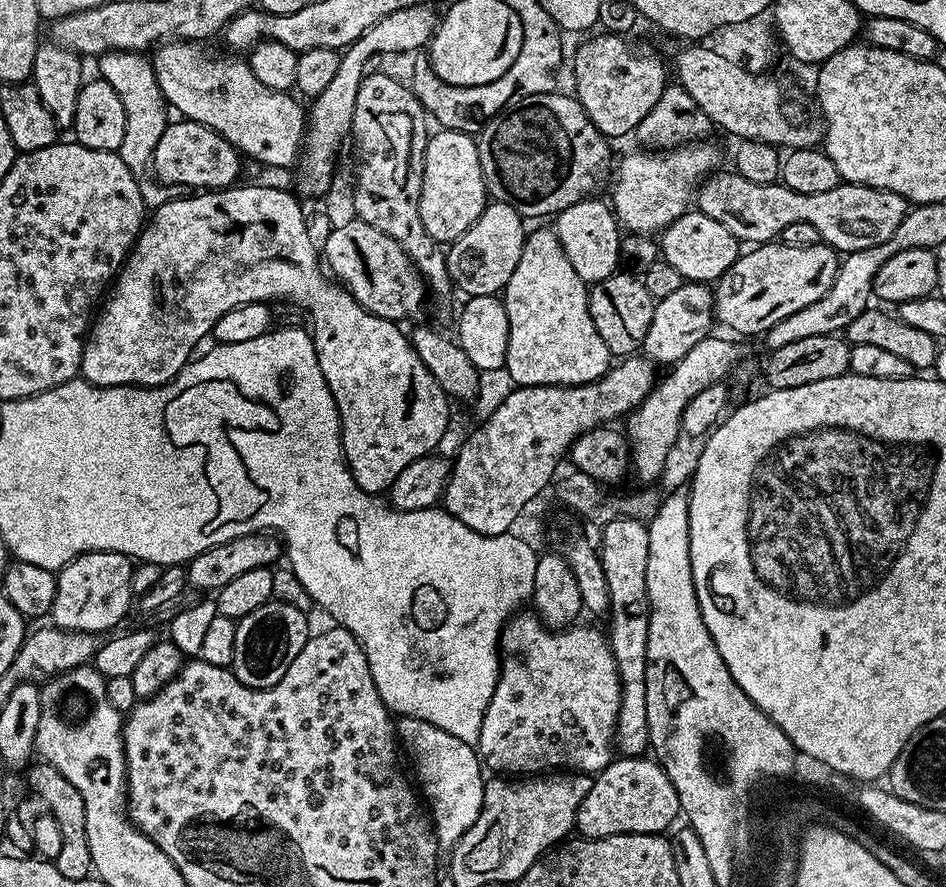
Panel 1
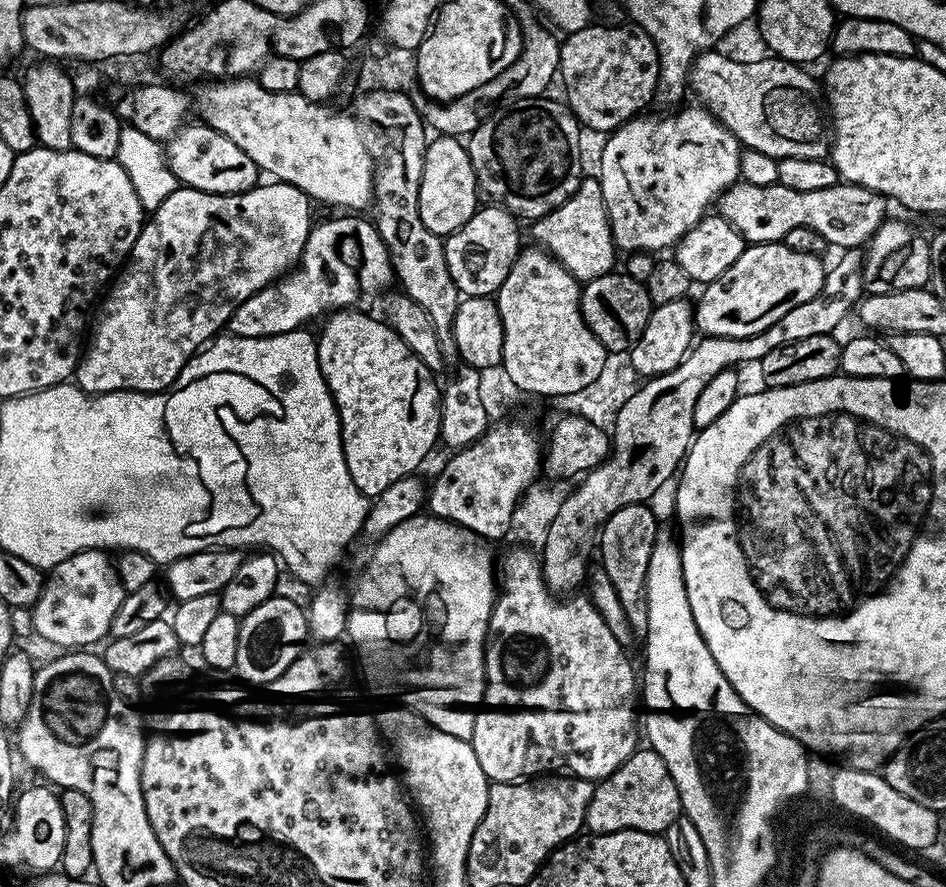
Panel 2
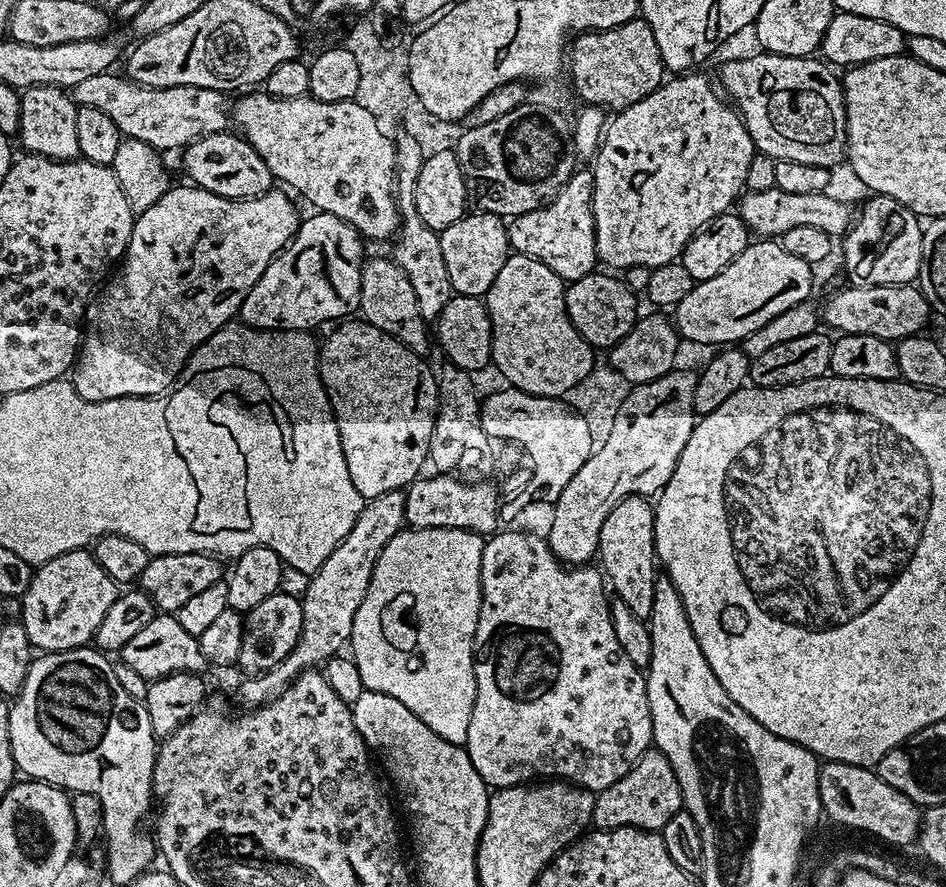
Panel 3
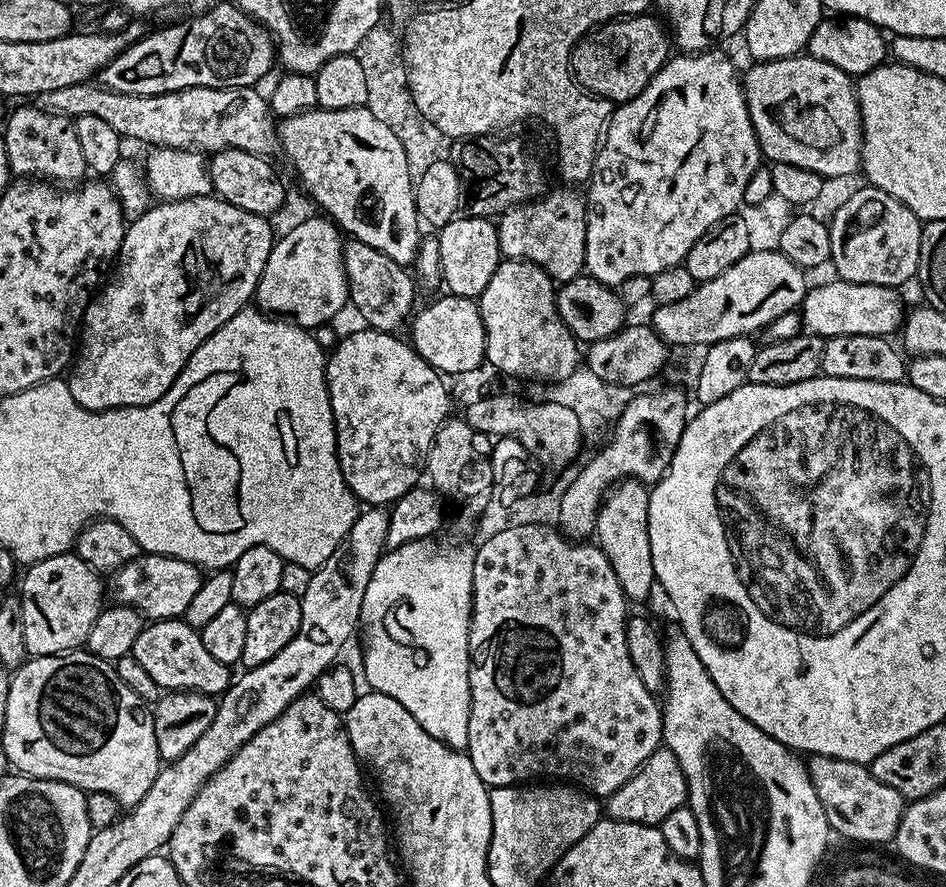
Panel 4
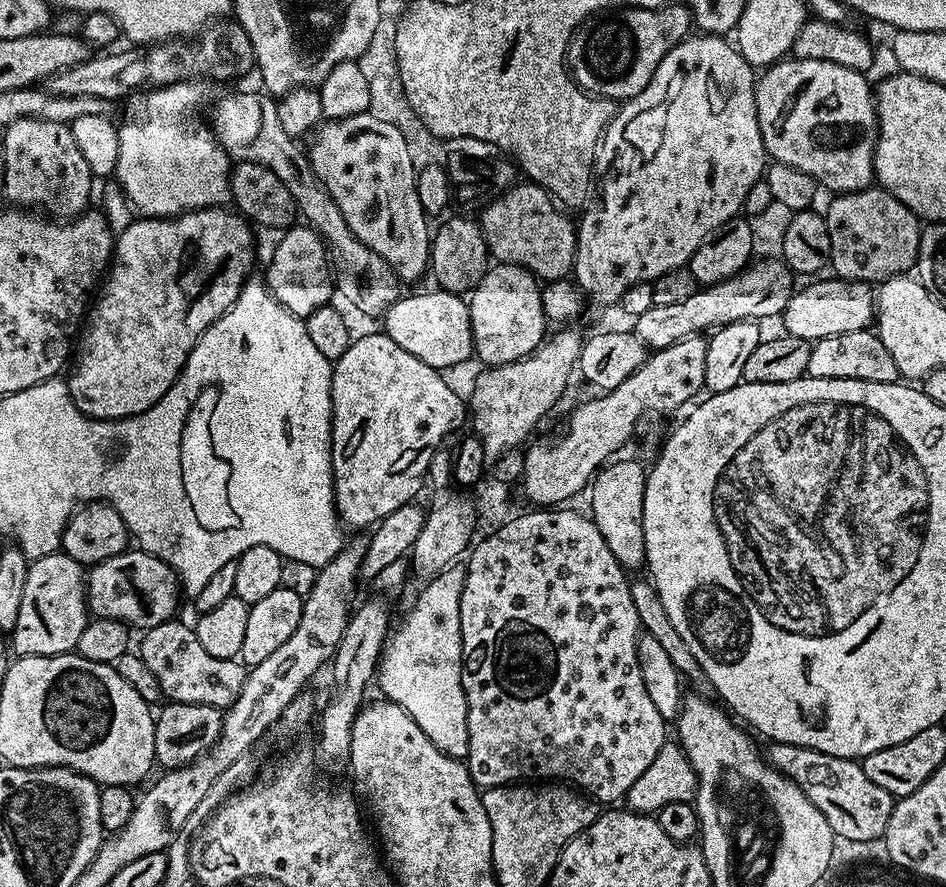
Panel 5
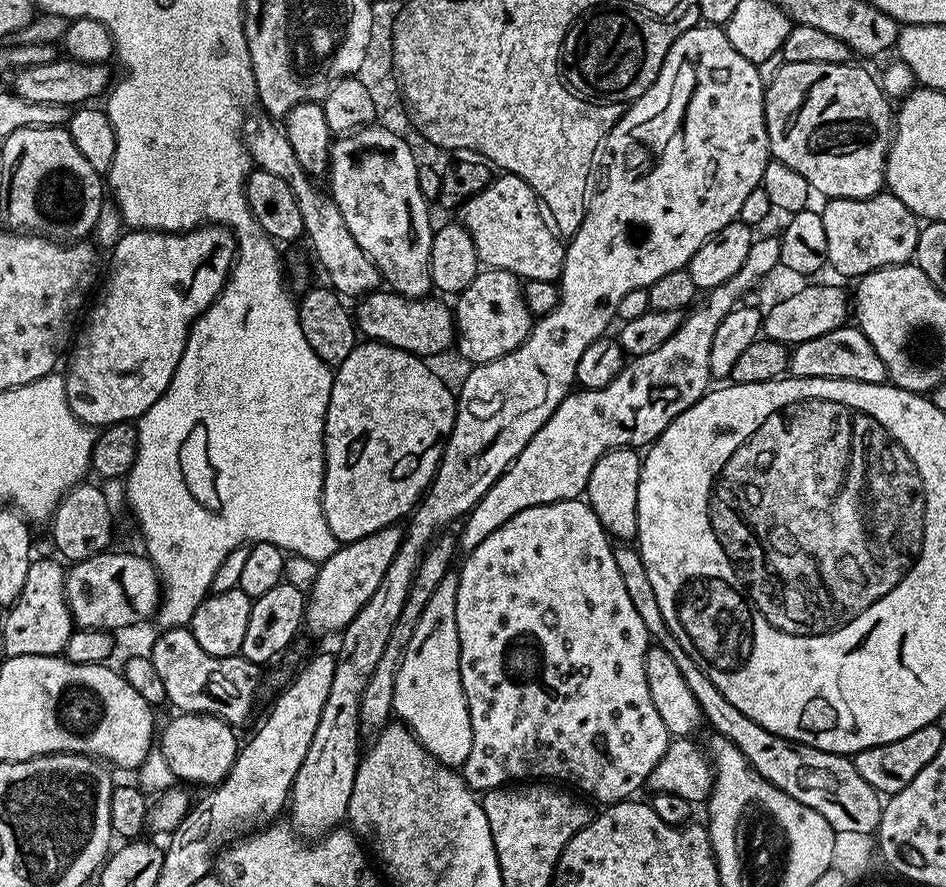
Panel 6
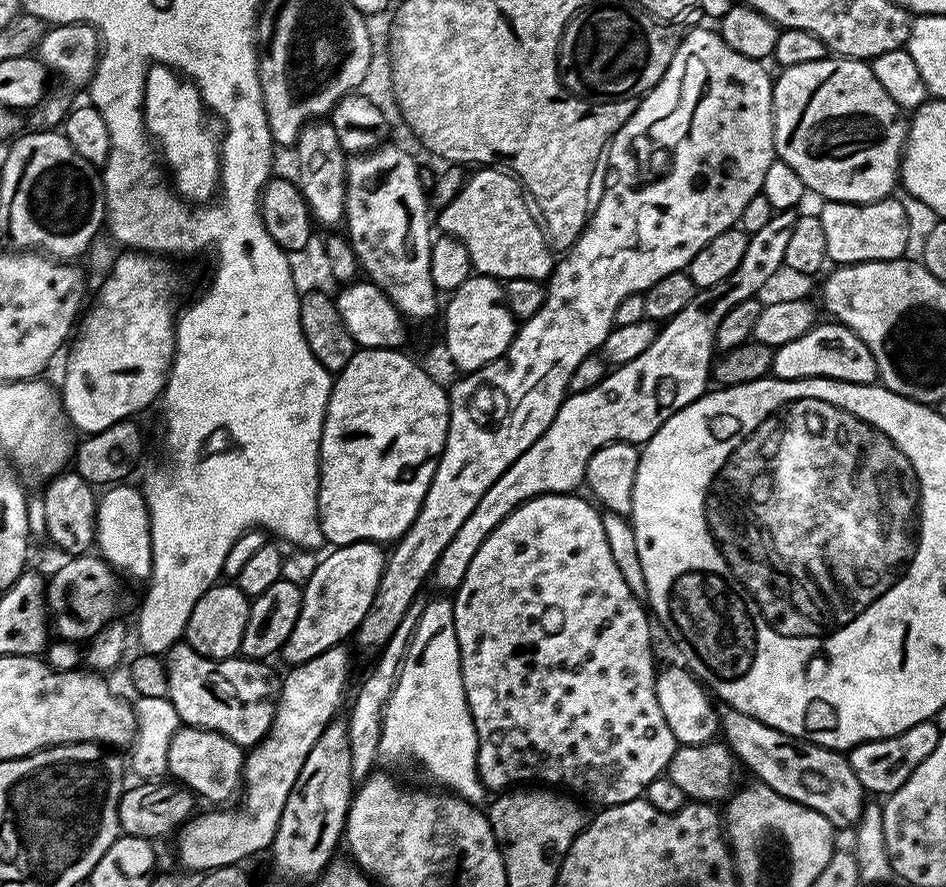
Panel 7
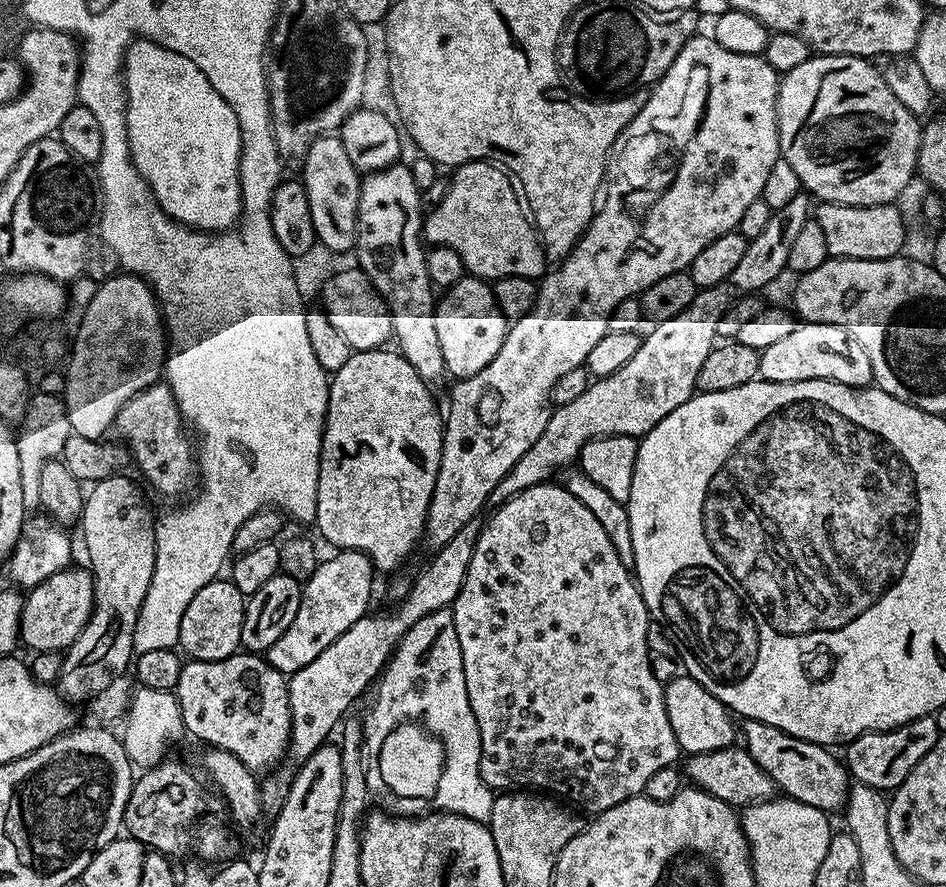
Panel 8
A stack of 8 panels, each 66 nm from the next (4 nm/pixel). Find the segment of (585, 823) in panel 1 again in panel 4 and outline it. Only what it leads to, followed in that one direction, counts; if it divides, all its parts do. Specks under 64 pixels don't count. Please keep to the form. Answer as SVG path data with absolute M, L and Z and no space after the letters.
M656 748L654 754L625 784L606 798L606 816L610 820L659 826L673 810L685 807L688 799L688 780L678 766L678 758L668 748Z

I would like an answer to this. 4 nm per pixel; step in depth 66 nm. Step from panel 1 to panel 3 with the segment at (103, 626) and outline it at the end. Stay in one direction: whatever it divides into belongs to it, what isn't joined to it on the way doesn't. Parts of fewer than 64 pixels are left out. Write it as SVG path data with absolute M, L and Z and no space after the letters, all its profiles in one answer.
M75 548L39 565L33 571L30 586L22 598L22 623L33 649L41 653L65 652L91 645L102 618L106 618L106 610L114 606L117 595L116 581L102 570L88 548Z

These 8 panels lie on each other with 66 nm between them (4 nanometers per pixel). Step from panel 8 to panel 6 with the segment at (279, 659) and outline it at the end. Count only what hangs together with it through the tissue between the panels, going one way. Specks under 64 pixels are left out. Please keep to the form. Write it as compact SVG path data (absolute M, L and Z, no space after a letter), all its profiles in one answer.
M400 526L383 528L374 534L366 534L366 538L349 540L337 547L334 555L320 565L318 578L307 593L303 627L316 636L343 633L358 610L370 602L370 594L378 590L378 582L382 582L386 570L390 570L390 562L394 562L394 554L398 554L398 546L402 546L404 533L405 529Z

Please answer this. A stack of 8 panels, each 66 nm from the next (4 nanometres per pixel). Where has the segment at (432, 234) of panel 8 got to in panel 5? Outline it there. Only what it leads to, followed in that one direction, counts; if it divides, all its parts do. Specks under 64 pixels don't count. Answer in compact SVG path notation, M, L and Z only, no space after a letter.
M531 182L513 184L478 212L489 257L502 264L522 266L544 282L565 279L576 260L577 225L573 221L571 224L563 214L557 201L544 188Z

